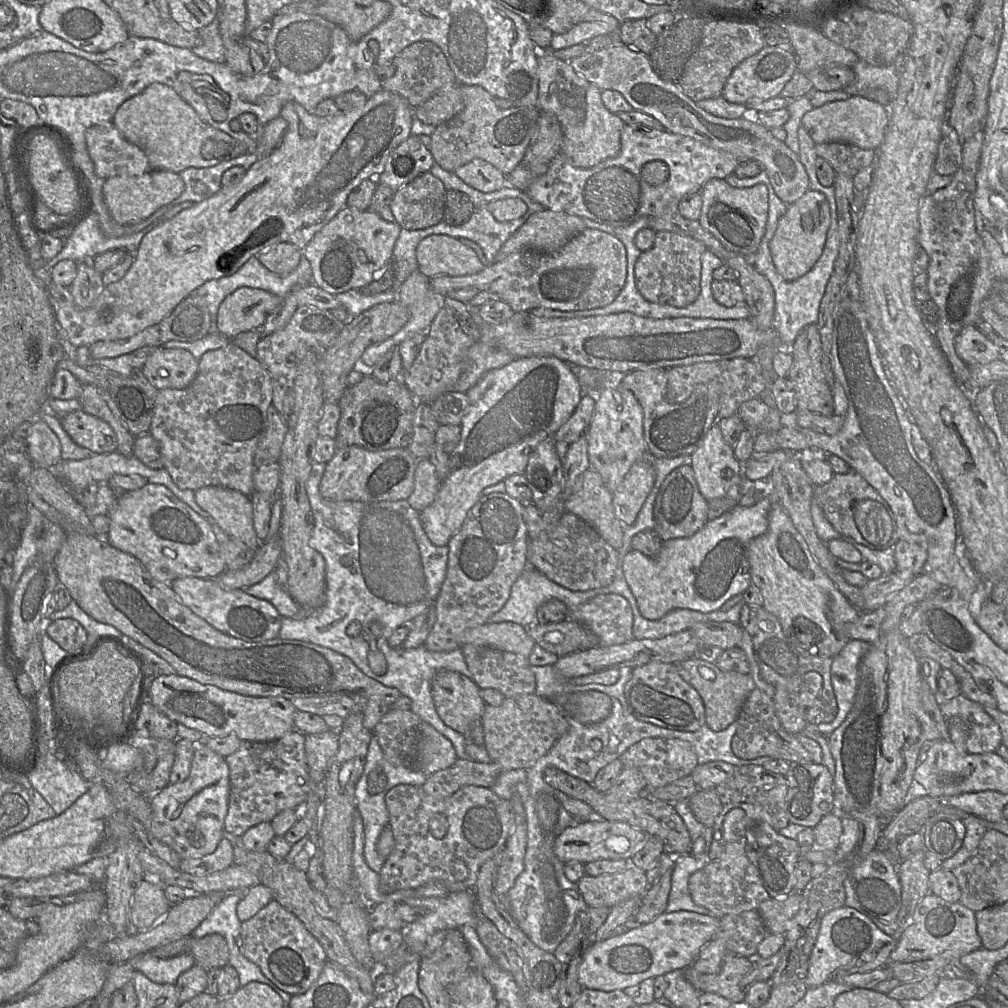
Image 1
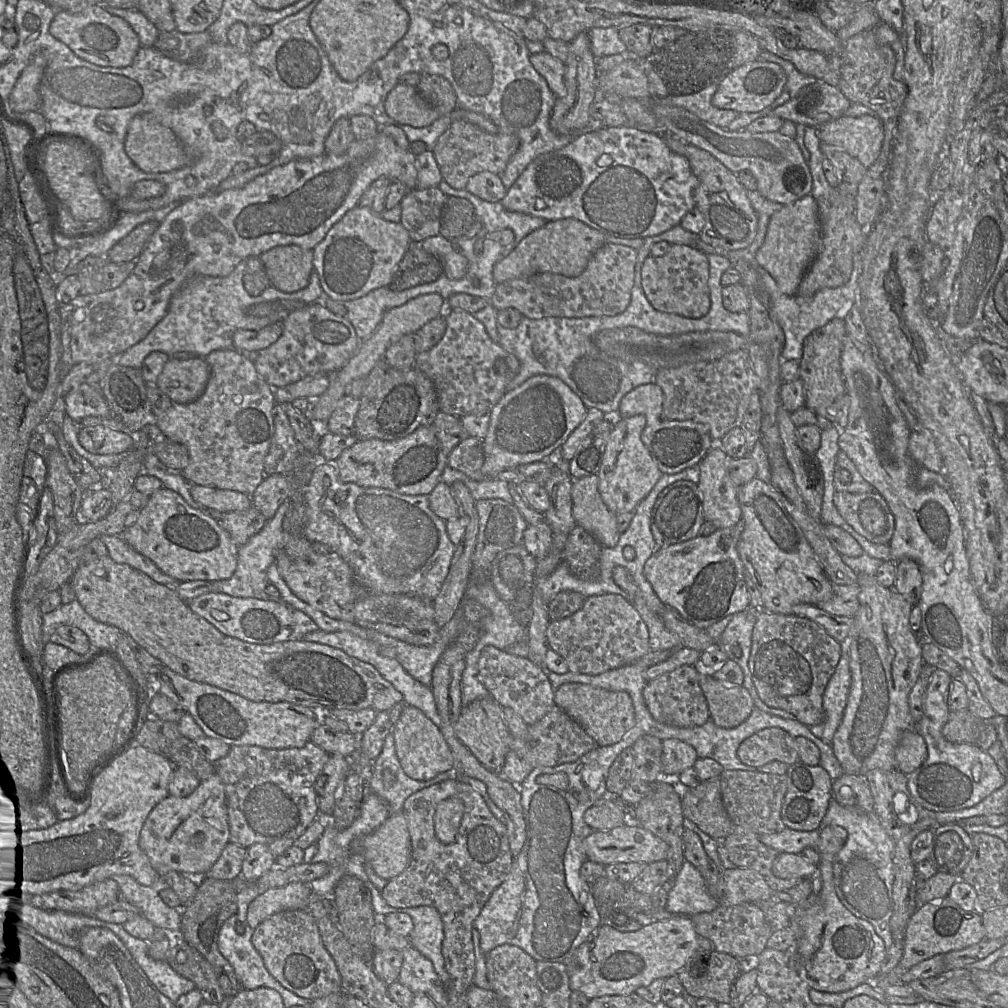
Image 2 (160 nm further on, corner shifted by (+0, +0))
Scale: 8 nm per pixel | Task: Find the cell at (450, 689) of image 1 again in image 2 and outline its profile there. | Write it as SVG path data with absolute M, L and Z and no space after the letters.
M491 697L474 700L463 706L455 724L455 735L488 770L498 773L510 751L511 733L502 714L502 707Z

